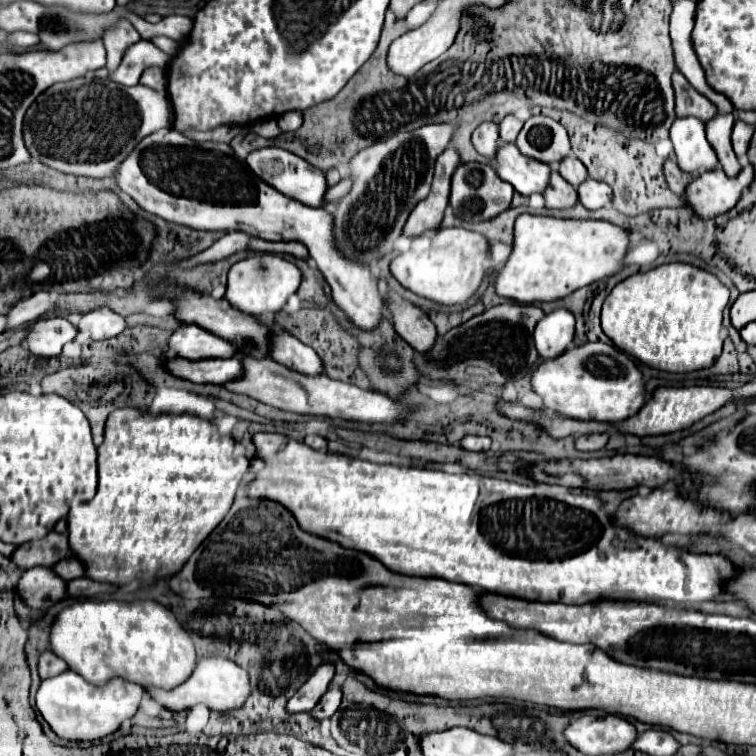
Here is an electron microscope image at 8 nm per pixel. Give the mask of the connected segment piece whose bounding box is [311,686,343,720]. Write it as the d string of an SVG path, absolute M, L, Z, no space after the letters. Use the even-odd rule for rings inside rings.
M331 686L323 696L321 700L317 702L317 706L311 710L311 714L317 718L317 720L323 720L323 718L331 718L335 714L335 710L339 708L341 704L341 686Z

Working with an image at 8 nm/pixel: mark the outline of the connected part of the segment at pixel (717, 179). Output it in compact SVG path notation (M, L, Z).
M747 162L735 178L729 178L723 168L703 172L687 188L687 204L693 206L701 218L713 218L731 210L753 178L755 168L751 162Z

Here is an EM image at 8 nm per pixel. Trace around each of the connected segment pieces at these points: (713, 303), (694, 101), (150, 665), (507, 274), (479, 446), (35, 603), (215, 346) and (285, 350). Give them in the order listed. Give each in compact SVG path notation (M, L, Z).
M671 262L657 266L649 272L639 272L619 282L611 294L605 298L601 312L603 332L613 340L613 344L627 352L629 356L641 360L643 364L665 370L665 372L693 372L709 368L721 356L723 334L721 334L721 314L729 302L729 288L711 272L705 272L687 262Z
M681 72L673 74L673 88L675 88L675 112L677 116L697 116L703 122L717 114L717 108L699 94Z
M77 600L63 608L51 624L49 630L49 648L59 658L67 662L71 670L77 670L89 682L107 682L113 676L129 678L137 684L153 684L161 688L173 688L185 682L193 672L193 662L197 662L193 642L189 632L175 620L173 612L153 600L137 600L137 602L95 602L95 600Z
M521 214L515 222L515 240L513 250L505 266L497 272L493 286L495 292L503 298L521 302L521 304L533 304L533 302L547 302L563 298L591 282L597 282L609 274L615 274L621 268L621 258L625 256L629 244L629 232L601 220L559 220L549 216L531 216Z
M465 436L461 440L461 446L465 450L473 450L473 452L481 452L481 450L489 450L491 448L491 440L485 436Z
M33 566L23 572L17 592L27 606L47 610L65 596L67 582L49 566Z
M185 324L183 330L175 330L167 346L177 352L179 358L187 360L201 360L201 358L229 358L237 354L229 342L221 342L221 338L213 338L207 330L201 330L199 326Z
M283 330L281 338L277 338L277 350L273 350L273 360L305 376L317 376L325 372L317 352Z

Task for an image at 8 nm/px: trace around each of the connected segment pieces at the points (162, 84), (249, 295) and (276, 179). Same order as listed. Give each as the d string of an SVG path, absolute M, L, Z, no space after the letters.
M153 68L149 72L145 72L141 76L141 84L145 84L147 88L155 88L155 90L165 90L167 88L167 74L165 70Z
M269 252L253 254L245 260L239 260L237 264L231 266L229 270L229 284L227 284L227 294L225 298L229 300L231 306L235 306L241 312L249 314L265 314L265 312L279 312L287 298L297 292L301 282L301 272L293 262L287 262L285 258Z
M261 148L261 150L255 150L247 156L247 164L249 168L259 176L263 178L267 184L271 184L275 190L279 192L285 192L289 198L297 198L299 202L305 202L313 208L319 208L325 202L325 194L327 194L327 180L325 180L325 172L311 166L307 160L295 156L293 152L287 152L283 148Z

